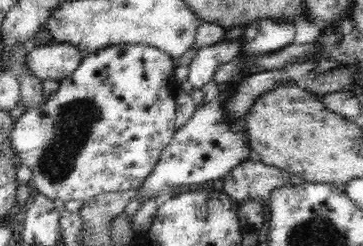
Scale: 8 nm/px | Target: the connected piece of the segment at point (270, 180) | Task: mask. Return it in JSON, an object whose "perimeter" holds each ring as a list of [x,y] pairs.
{"perimeter":[[[248,159],[230,170],[223,178],[224,192],[241,202],[257,199],[269,211],[268,198],[273,190],[290,182],[291,174],[269,166],[261,160]]]}

